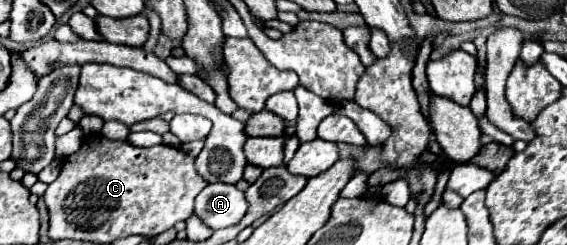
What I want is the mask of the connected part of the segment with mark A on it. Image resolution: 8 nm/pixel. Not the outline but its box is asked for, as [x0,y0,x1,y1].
[195,182,247,228]

